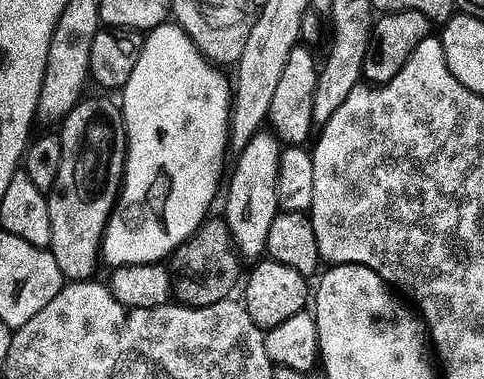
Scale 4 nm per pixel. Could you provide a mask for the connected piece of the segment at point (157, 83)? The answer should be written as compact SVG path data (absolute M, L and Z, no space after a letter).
M164 23L146 34L141 59L137 59L137 67L129 78L129 83L121 90L121 108L123 110L123 122L127 128L127 169L123 173L123 188L119 191L119 203L115 206L115 212L111 215L111 221L107 225L107 232L103 235L103 248L101 257L111 267L124 265L158 265L166 262L175 250L187 244L194 233L196 233L208 220L211 204L215 201L215 192L219 189L219 180L224 180L223 164L227 161L229 154L229 142L231 139L231 111L233 108L233 85L222 68L216 67L199 52L199 48L189 39L189 35L180 25Z

